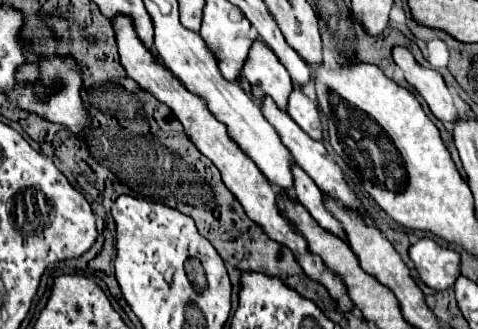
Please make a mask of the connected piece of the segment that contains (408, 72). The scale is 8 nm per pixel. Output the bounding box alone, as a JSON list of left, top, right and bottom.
[392,46,458,126]

